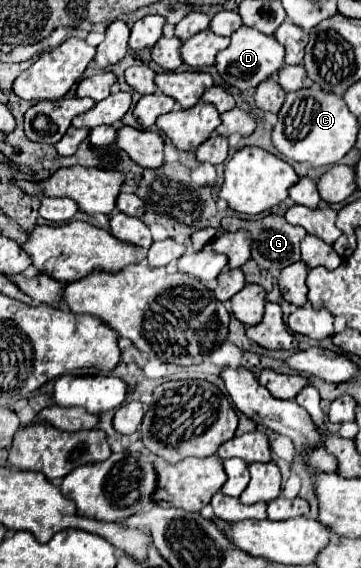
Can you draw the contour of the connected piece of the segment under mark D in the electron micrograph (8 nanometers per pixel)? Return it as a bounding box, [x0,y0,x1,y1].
[215,26,285,94]

